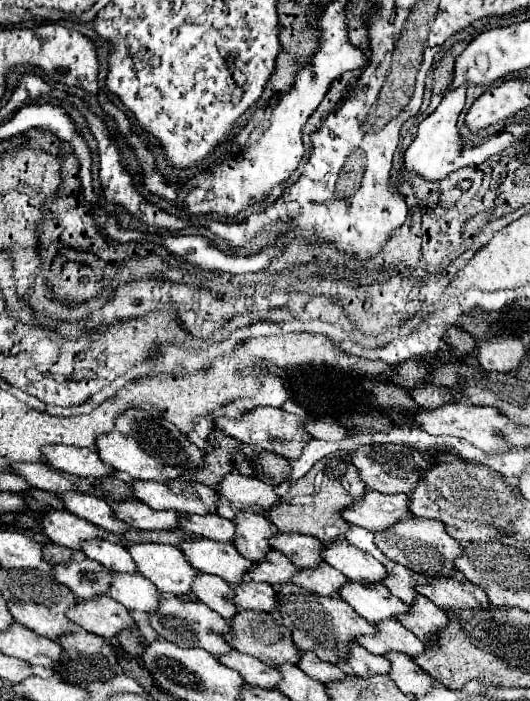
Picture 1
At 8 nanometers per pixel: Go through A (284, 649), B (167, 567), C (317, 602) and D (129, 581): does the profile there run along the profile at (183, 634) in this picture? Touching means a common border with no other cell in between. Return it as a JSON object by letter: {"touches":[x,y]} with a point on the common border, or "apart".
{"A":{"touches":[226,632]},"B":{"touches":[172,594]},"C":"apart","D":{"touches":[157,605]}}

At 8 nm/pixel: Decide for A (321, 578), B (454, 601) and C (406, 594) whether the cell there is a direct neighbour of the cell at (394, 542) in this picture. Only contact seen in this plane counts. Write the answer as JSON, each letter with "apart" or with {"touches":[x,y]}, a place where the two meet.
{"A":"apart","B":{"touches":[451,576]},"C":{"touches":[408,567]}}

